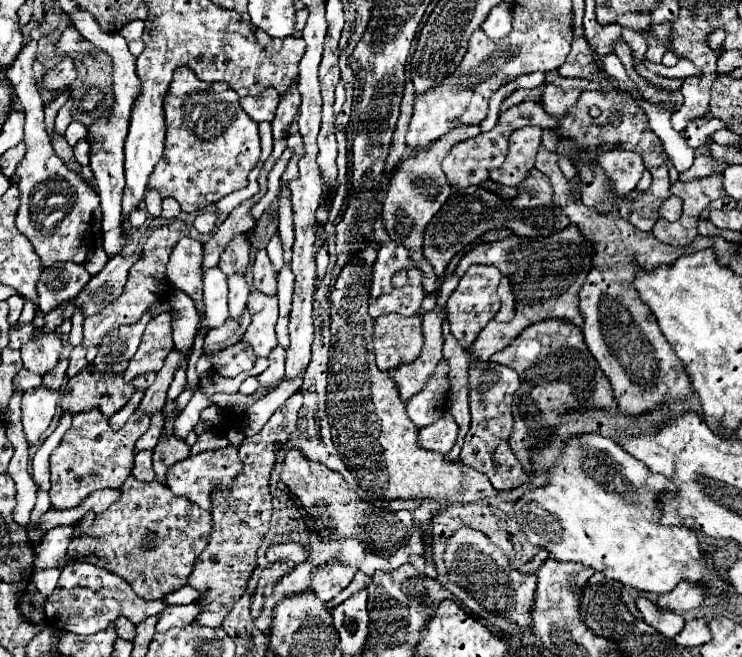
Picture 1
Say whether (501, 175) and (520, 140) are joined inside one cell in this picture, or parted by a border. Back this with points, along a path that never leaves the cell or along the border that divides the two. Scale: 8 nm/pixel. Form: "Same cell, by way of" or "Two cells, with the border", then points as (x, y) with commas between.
Same cell, by way of (512, 157)

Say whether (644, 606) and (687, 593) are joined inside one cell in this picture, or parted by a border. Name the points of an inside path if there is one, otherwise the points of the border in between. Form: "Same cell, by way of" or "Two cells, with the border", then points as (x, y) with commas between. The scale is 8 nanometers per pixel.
Two cells, with the border (656, 603), (656, 606), (659, 608), (659, 611), (668, 611), (682, 614)

